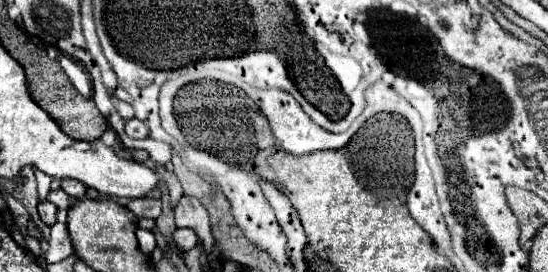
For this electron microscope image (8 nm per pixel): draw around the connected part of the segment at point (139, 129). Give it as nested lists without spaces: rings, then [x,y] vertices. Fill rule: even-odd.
[[[131,119],[125,125],[125,133],[131,139],[145,139],[145,137],[149,137],[149,127],[143,121],[139,121],[139,119]]]

